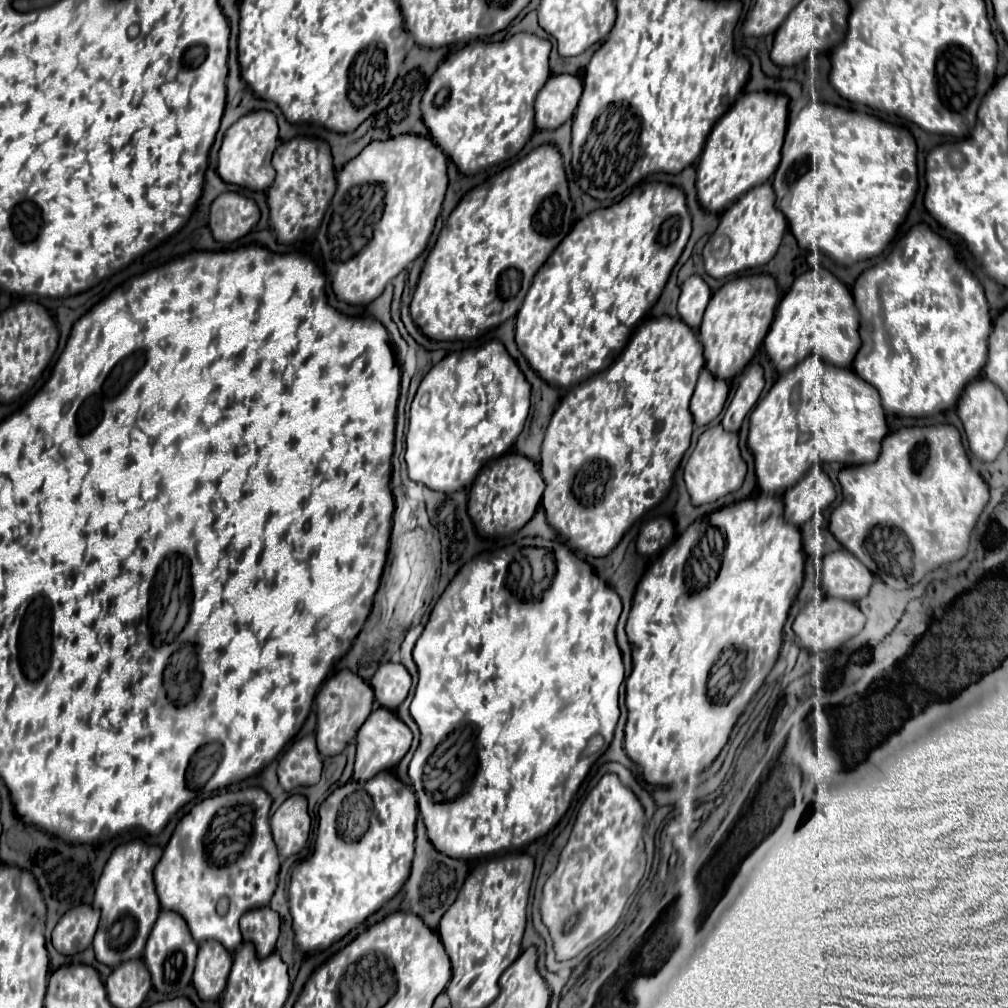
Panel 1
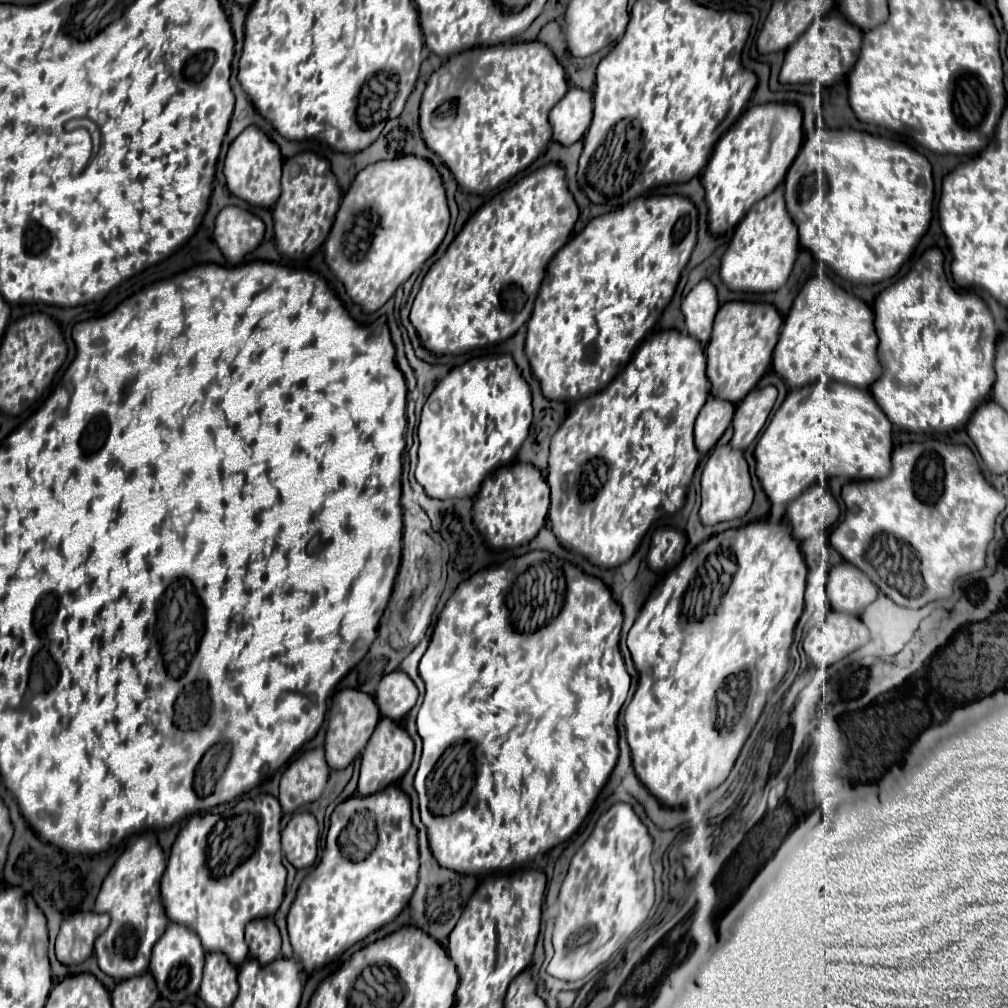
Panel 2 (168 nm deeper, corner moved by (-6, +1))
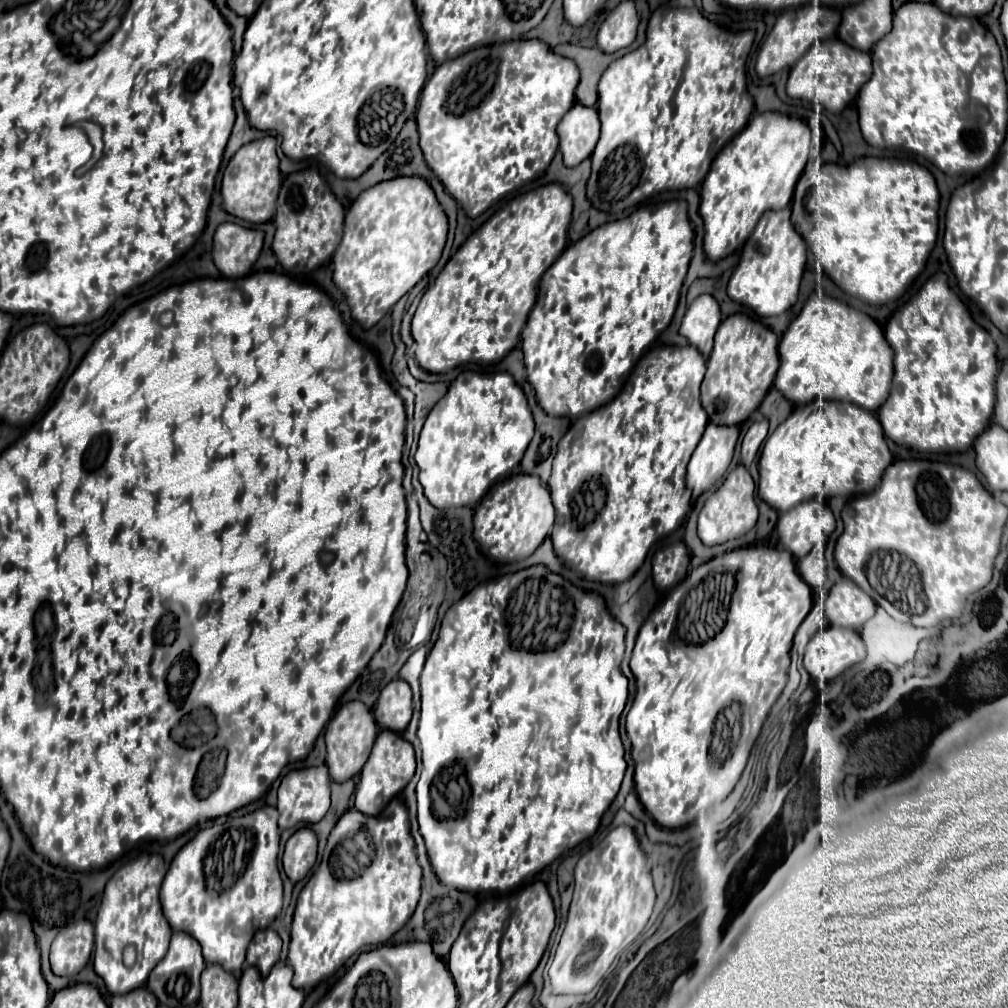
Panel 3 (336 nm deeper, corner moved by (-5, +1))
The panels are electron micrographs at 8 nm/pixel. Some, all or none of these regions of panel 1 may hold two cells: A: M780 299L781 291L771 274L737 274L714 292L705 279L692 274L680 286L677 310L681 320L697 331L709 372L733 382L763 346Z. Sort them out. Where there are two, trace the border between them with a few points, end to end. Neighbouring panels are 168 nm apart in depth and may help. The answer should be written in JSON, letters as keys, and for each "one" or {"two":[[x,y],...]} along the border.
{"A":{"two":[[713,292],[705,306],[697,331]]}}

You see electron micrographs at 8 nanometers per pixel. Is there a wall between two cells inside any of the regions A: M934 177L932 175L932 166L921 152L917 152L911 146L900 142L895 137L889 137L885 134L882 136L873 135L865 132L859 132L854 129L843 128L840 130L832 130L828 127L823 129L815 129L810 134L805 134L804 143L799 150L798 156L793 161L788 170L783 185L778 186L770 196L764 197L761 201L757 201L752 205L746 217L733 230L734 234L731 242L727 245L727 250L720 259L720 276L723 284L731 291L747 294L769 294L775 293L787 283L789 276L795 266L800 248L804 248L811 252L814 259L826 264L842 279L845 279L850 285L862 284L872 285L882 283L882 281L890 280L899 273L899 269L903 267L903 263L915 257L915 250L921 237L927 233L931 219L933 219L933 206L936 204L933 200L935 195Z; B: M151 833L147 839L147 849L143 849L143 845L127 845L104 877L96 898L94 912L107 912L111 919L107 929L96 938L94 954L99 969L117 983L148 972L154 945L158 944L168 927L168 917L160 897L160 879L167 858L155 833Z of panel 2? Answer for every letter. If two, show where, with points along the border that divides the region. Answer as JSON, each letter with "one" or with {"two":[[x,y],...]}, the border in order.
{"A":{"two":[[783,185],[785,208],[797,229],[800,247]]},"B":"one"}

